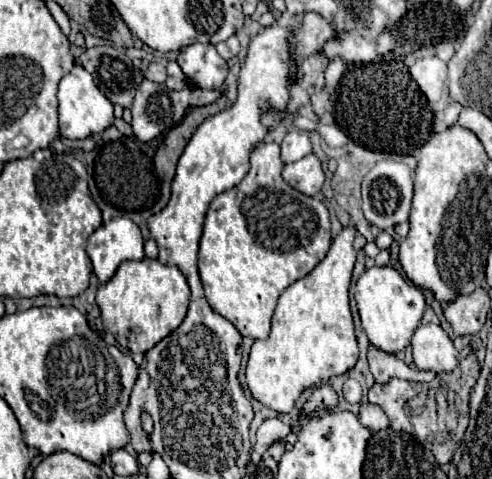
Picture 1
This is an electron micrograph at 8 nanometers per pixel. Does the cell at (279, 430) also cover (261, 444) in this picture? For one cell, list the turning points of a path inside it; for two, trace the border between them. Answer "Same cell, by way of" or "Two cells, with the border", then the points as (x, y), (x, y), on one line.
Same cell, by way of (269, 434)

